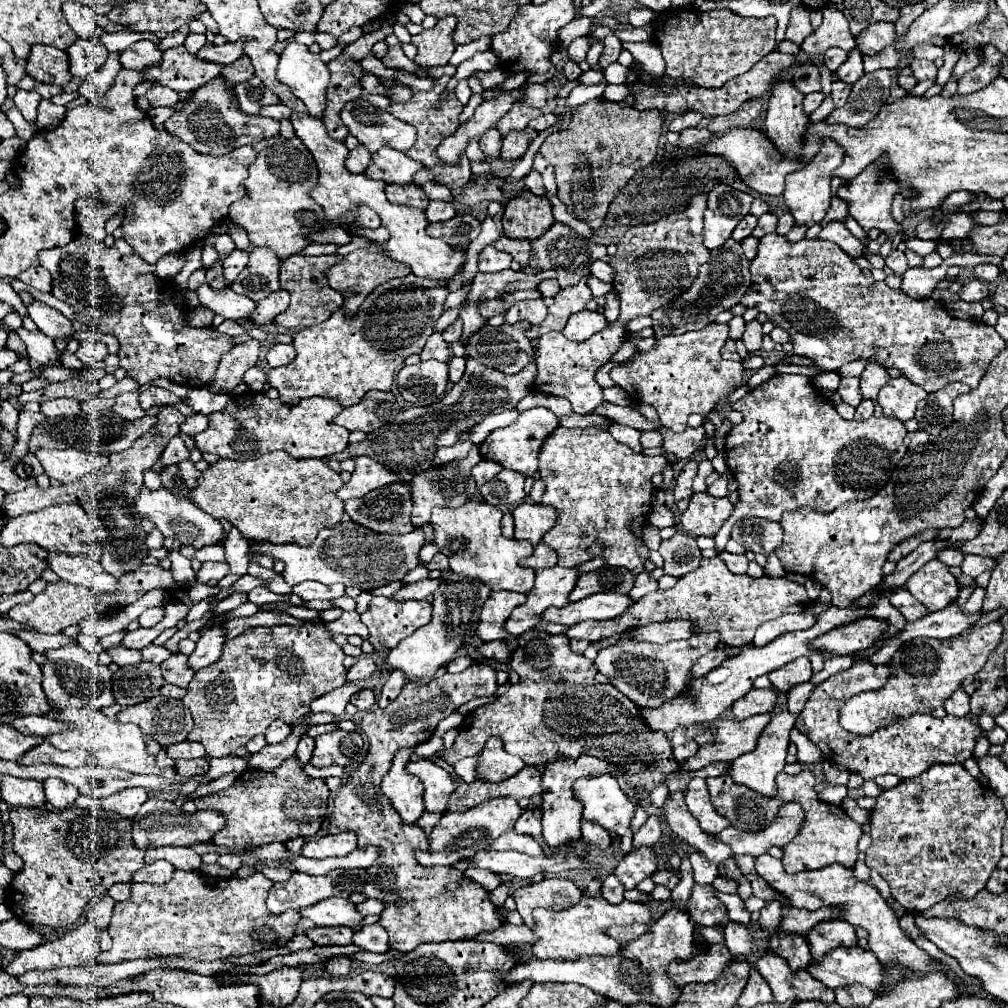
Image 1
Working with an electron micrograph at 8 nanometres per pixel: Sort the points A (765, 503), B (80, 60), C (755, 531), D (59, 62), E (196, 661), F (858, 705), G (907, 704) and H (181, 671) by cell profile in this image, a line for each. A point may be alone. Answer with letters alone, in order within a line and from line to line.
A
B
C
D
E
F G
H

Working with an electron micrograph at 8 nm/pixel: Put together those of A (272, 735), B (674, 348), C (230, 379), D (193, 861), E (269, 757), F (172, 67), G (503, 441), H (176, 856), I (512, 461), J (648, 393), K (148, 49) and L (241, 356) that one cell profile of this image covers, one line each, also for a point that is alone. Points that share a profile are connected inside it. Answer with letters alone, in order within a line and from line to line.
A
B J
C L
D H
E
F
G I
K

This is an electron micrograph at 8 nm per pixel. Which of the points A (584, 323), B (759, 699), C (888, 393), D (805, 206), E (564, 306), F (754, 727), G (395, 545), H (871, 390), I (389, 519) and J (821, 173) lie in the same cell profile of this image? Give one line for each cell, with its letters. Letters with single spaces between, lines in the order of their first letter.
A
B
C
D J
E
F
G
H
I

